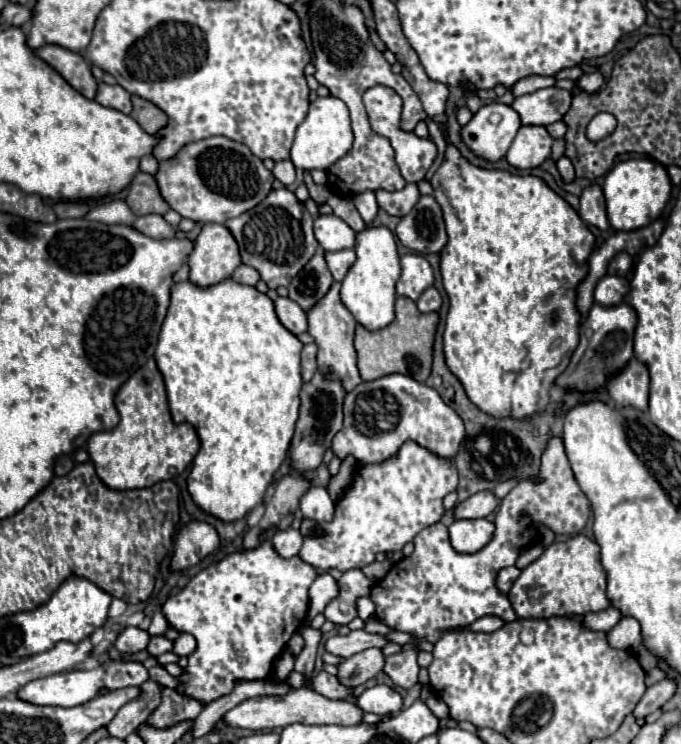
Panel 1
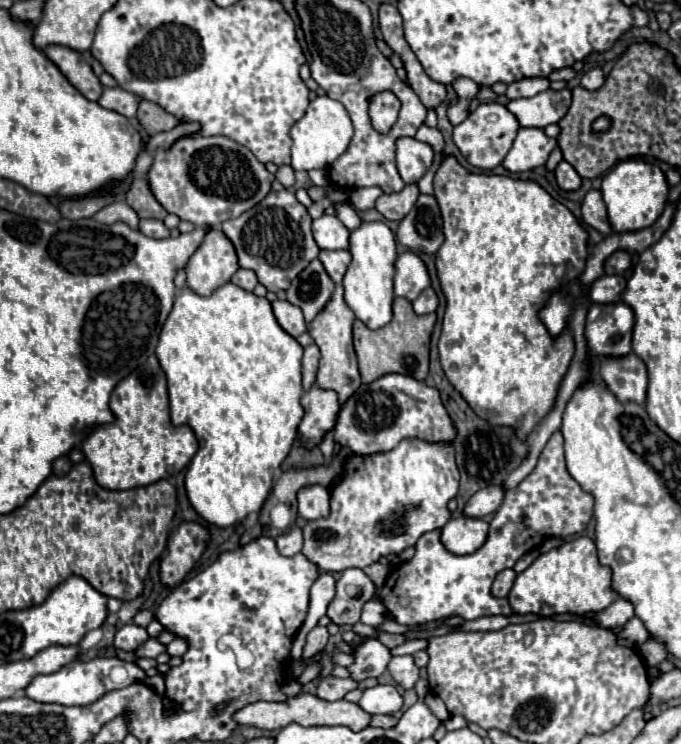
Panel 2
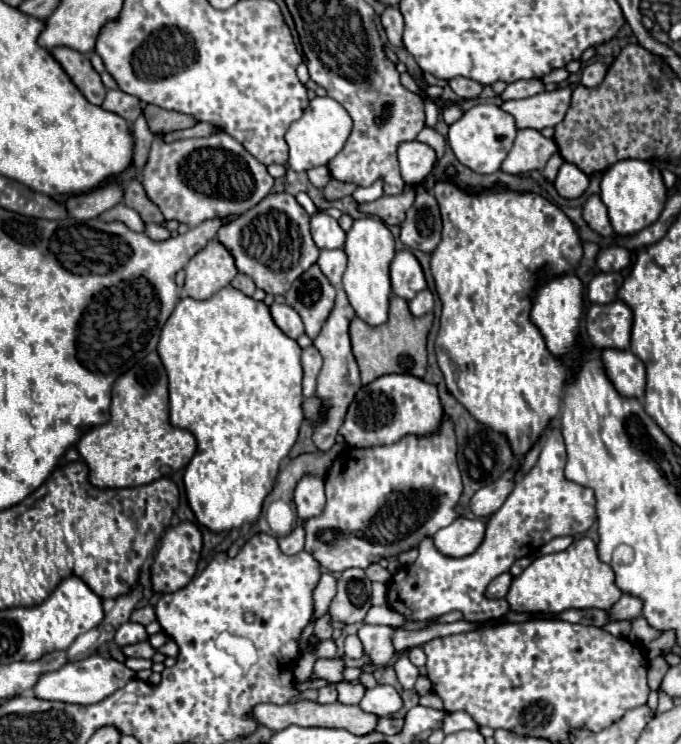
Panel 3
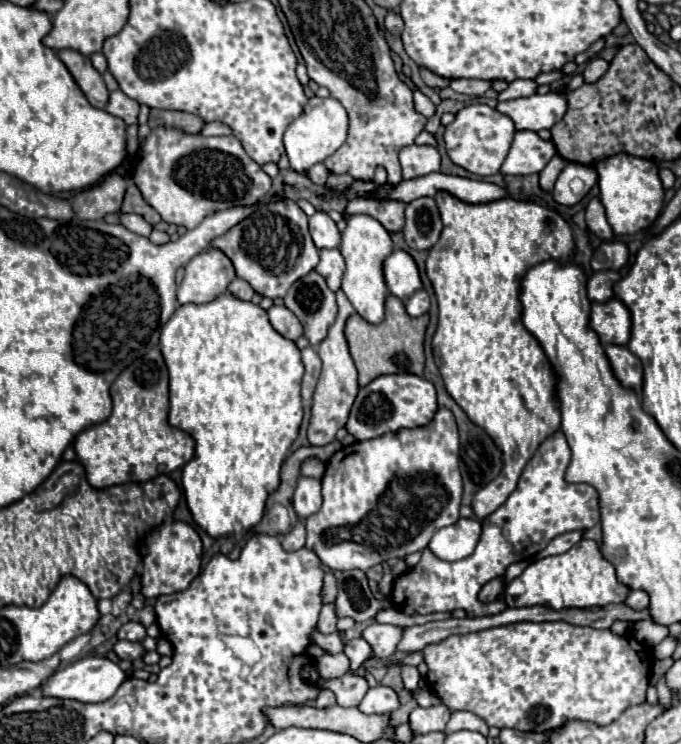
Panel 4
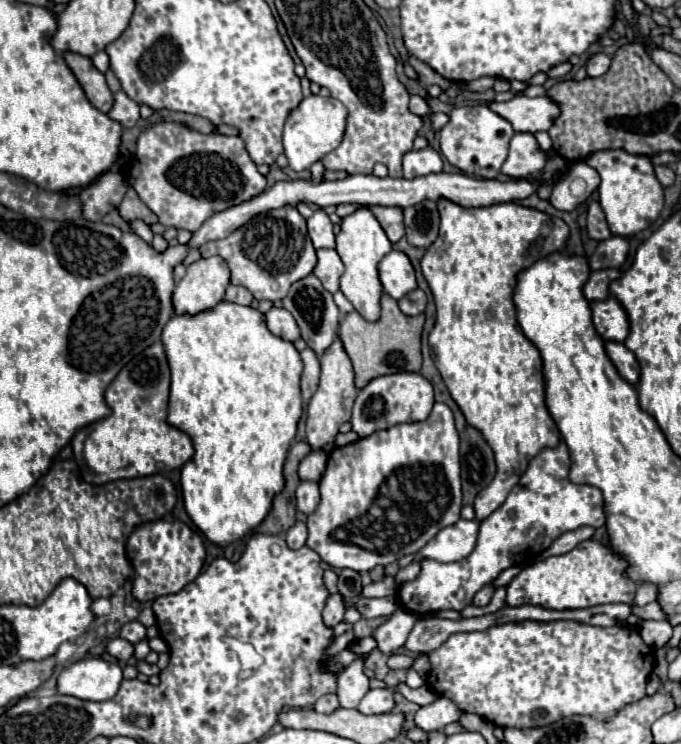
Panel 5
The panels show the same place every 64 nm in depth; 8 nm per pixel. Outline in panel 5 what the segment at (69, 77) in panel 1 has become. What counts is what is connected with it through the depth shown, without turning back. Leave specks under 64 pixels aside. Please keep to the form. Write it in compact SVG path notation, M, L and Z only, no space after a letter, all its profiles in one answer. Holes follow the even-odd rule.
M66 52L62 54L68 68L74 72L76 80L80 82L82 90L86 92L86 98L90 100L90 104L102 112L108 112L114 104L114 98L112 98L112 92L106 84L106 78L102 72L98 72L92 64L90 58L86 56L80 56L80 54L74 54L74 52Z

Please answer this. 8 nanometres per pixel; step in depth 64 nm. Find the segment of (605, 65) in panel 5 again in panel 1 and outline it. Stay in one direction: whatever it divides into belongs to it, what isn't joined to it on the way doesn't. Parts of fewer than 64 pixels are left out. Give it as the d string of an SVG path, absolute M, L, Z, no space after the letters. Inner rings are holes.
M592 72L592 74L584 74L580 80L578 80L578 86L584 90L584 92L598 92L600 86L604 84L604 78L600 72Z

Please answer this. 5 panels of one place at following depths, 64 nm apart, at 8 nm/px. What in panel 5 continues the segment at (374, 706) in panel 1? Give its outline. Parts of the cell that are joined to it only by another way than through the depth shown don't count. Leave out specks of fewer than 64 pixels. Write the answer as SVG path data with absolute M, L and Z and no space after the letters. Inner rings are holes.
M390 688L368 690L368 694L358 704L358 710L362 714L384 714L392 712L392 708L394 708L394 692Z

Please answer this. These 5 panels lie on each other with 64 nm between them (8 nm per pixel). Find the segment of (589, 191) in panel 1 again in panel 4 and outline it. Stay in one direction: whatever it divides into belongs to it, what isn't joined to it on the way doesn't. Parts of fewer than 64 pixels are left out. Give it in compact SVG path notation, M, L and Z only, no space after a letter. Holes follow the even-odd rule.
M592 198L586 206L586 224L590 228L592 234L596 234L598 238L602 240L610 240L614 236L608 220L606 220L606 214L604 214L604 206L598 198Z

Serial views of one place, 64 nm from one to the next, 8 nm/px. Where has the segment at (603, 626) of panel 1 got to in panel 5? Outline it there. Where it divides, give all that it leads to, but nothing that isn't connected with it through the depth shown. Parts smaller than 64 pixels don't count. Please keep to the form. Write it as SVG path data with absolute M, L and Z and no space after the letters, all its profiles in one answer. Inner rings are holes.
M640 584L638 590L636 590L636 596L634 596L634 604L636 606L644 606L644 604L654 602L654 600L656 600L656 586Z

